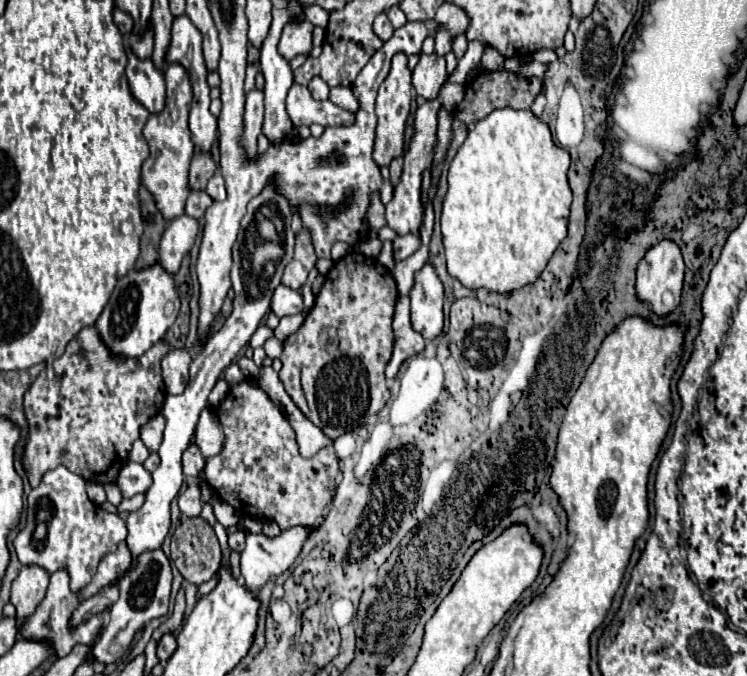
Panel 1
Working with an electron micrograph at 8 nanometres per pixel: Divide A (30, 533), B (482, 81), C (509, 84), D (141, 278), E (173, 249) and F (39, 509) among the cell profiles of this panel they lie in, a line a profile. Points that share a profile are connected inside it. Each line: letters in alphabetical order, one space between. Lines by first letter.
A F
B C
D
E

